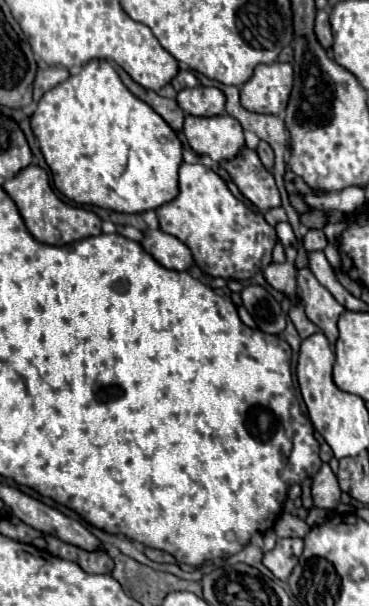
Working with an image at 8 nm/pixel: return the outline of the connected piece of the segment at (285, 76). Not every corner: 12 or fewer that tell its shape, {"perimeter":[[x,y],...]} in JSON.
{"perimeter":[[259,64],[241,86],[241,104],[281,114],[293,88],[293,66]]}

